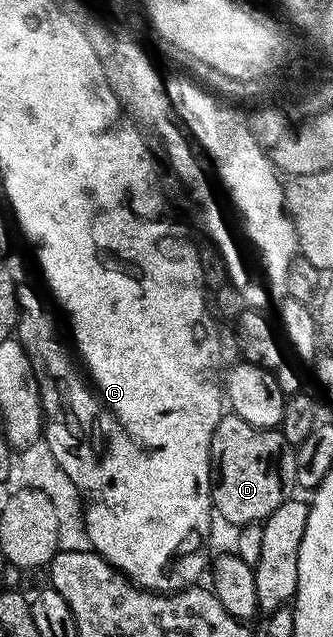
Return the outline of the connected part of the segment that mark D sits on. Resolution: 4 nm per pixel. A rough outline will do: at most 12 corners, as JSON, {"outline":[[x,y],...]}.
{"outline":[[280,436],[209,437],[216,516],[237,529],[285,500]]}

